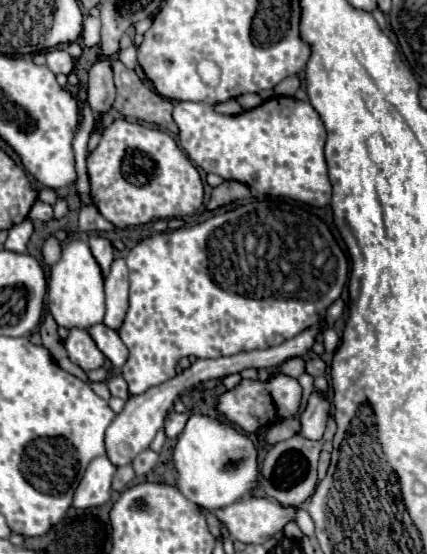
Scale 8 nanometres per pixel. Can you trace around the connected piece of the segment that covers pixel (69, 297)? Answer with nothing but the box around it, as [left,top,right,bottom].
[48,239,104,329]

